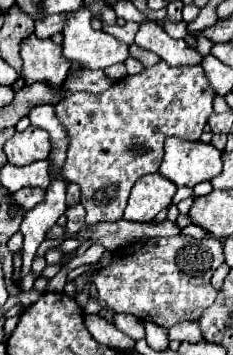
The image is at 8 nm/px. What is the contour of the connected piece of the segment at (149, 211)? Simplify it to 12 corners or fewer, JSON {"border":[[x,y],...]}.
{"border":[[158,172],[132,188],[124,218],[152,222],[176,184]]}

